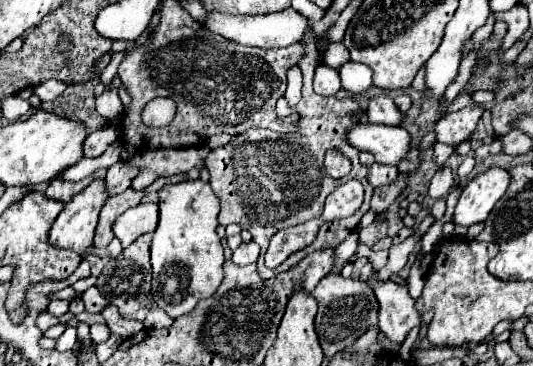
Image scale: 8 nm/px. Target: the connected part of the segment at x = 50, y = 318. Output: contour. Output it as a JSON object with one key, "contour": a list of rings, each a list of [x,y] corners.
{"contour":[[[44,312],[40,314],[36,319],[36,324],[38,328],[44,333],[50,326],[56,324],[64,325],[68,320],[71,319],[71,312],[67,312],[61,318],[54,317],[53,315]]]}

